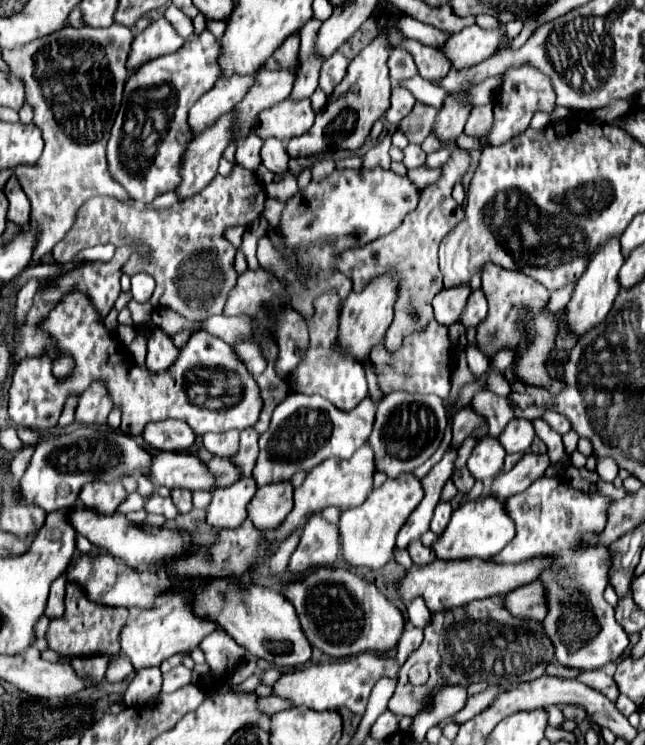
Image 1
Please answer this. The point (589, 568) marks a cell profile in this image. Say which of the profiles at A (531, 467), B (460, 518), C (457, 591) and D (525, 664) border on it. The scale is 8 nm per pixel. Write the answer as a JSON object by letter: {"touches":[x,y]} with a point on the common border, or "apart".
{"A":{"touches":[525,489]},"B":{"touches":[515,529]},"C":{"touches":[528,558]},"D":{"touches":[551,641]}}

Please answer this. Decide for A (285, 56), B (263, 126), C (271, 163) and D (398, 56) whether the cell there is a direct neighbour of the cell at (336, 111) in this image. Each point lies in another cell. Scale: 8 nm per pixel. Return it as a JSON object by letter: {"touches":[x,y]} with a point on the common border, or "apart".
{"A":"apart","B":{"touches":[305,133]},"C":{"touches":[286,150]},"D":{"touches":[388,68]}}

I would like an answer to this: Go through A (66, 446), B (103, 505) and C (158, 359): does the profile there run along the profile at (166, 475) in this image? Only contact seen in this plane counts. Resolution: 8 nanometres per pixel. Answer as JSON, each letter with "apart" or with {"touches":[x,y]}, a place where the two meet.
{"A":{"touches":[151,464]},"B":"apart","C":"apart"}

